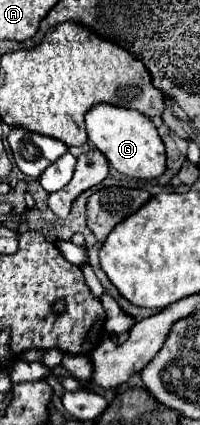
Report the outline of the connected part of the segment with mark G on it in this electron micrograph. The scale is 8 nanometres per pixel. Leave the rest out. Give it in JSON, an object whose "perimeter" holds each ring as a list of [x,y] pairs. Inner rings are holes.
{"perimeter":[[[99,103],[87,111],[85,125],[89,143],[97,147],[107,157],[109,165],[119,173],[135,179],[153,179],[165,171],[165,145],[157,133],[157,127],[147,115],[135,109]]]}

